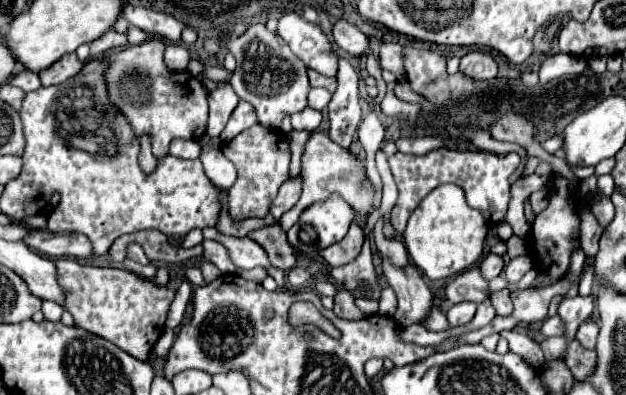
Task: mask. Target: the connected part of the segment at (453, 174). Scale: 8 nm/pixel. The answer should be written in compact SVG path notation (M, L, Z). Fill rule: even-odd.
M442 146L442 148L430 150L424 156L396 152L394 156L388 158L388 164L392 168L392 174L394 174L398 192L400 192L398 202L390 214L390 222L396 228L396 232L402 234L410 214L420 204L420 200L426 198L436 186L446 184L446 182L464 188L466 200L470 202L470 206L480 210L488 224L498 224L506 216L506 210L508 210L510 176L520 166L520 156L516 152L500 156L500 154L492 154L486 150L456 150L456 148Z

